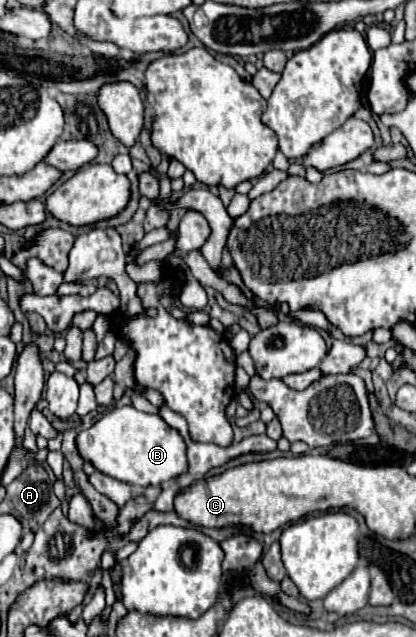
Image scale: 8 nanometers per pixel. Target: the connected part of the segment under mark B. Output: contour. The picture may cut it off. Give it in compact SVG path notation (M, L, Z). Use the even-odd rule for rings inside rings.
M133 406L115 408L95 422L89 430L77 434L77 448L99 472L119 478L133 486L161 486L167 480L187 474L187 444L183 436L163 418L141 412Z

